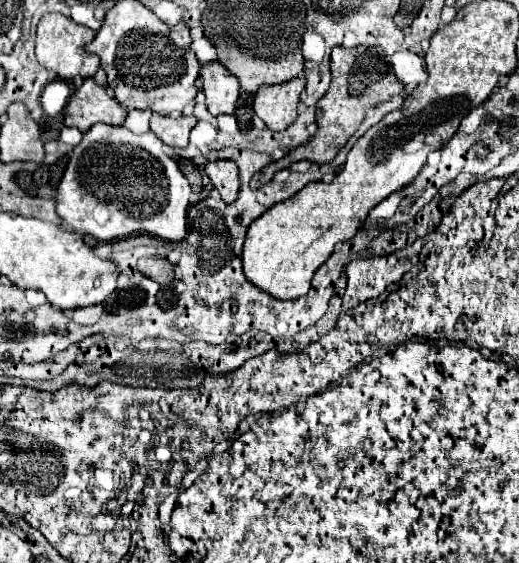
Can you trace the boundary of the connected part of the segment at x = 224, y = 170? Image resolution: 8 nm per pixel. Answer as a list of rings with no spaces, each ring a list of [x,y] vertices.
[[[217,160],[205,166],[207,176],[211,178],[213,186],[219,190],[225,204],[235,202],[239,194],[239,168],[231,160]]]

